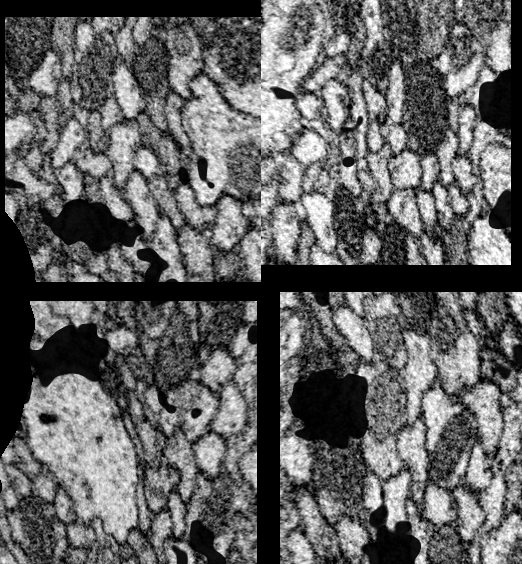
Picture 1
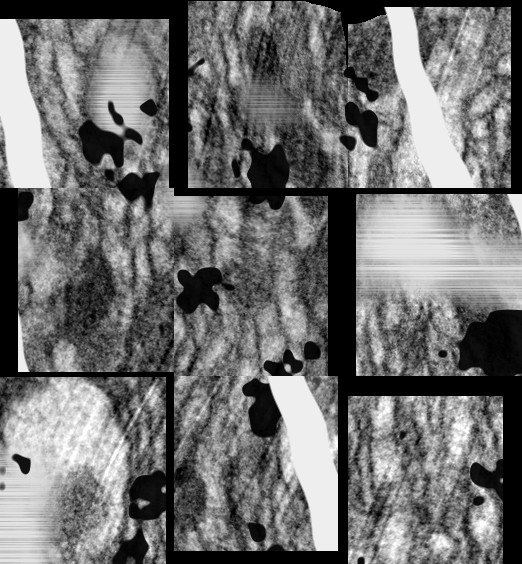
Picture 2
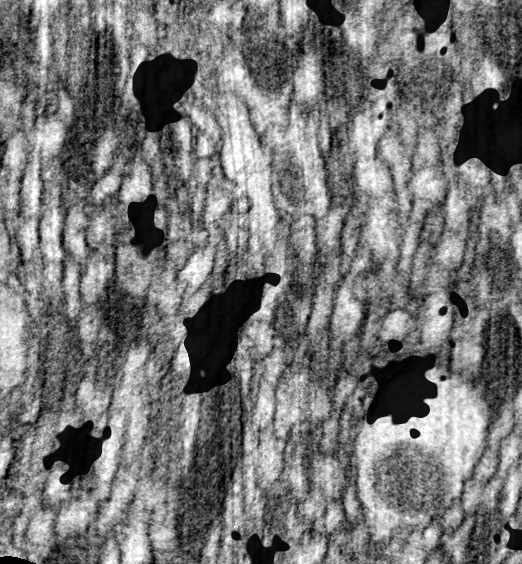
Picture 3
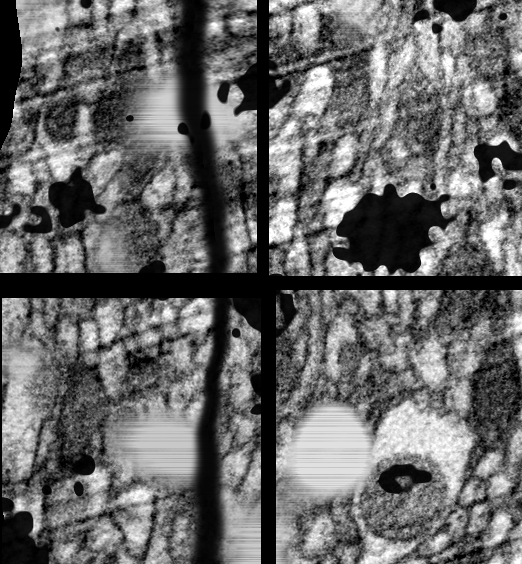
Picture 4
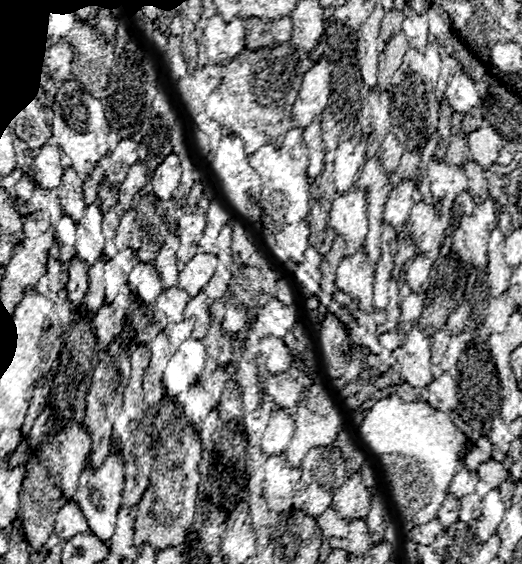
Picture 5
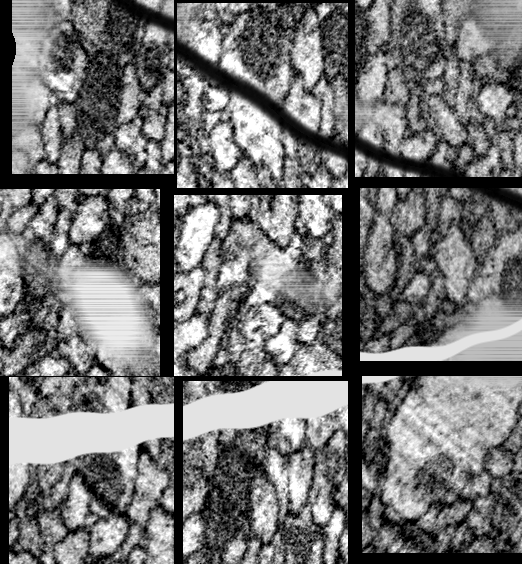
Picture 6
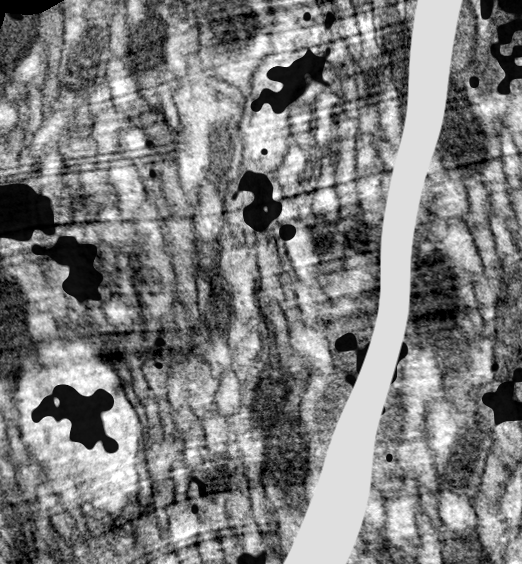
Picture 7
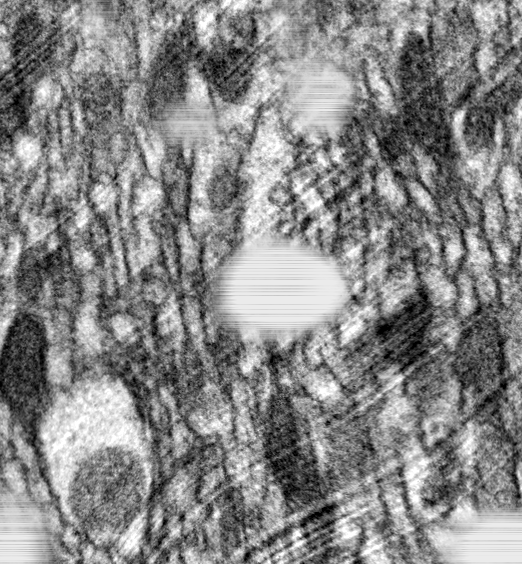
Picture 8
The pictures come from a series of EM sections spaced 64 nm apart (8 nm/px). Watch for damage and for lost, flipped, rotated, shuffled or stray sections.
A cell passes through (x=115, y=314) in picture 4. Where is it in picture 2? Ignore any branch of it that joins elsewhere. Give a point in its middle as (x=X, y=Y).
(x=114, y=250)

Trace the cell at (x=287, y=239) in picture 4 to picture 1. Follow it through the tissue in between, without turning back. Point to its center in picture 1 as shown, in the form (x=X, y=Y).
(x=231, y=163)

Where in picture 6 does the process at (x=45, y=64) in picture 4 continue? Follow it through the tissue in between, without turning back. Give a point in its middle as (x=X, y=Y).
(x=62, y=0)

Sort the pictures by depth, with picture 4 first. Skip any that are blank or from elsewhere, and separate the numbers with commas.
4, 5, 8, 3, 2, 6, 7, 1

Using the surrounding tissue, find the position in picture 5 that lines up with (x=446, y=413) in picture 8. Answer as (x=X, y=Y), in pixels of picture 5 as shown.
(x=98, y=406)

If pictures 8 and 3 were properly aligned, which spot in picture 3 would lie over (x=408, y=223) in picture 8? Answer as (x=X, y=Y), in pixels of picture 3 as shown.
(x=120, y=220)

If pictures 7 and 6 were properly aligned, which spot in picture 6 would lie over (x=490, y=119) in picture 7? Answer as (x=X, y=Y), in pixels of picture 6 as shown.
(x=65, y=87)

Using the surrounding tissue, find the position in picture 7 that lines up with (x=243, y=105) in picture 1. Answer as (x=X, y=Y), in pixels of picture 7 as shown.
(x=228, y=73)

